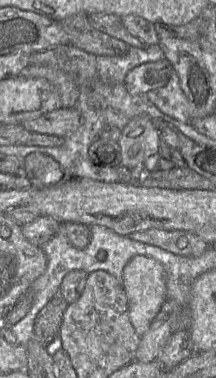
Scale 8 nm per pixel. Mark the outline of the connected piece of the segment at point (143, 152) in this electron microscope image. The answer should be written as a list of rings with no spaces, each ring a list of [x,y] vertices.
[[[145,116],[134,117],[121,129],[118,140],[121,165],[133,169],[150,157],[155,161],[158,157],[159,142],[159,130],[151,120]]]

